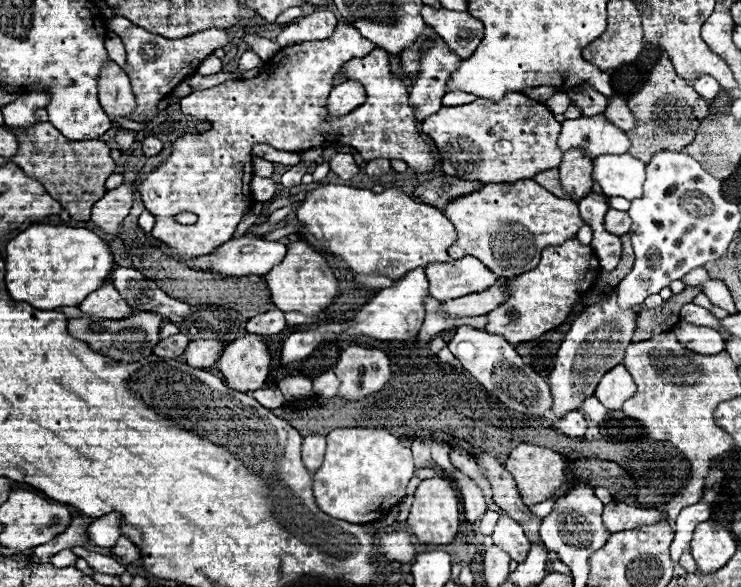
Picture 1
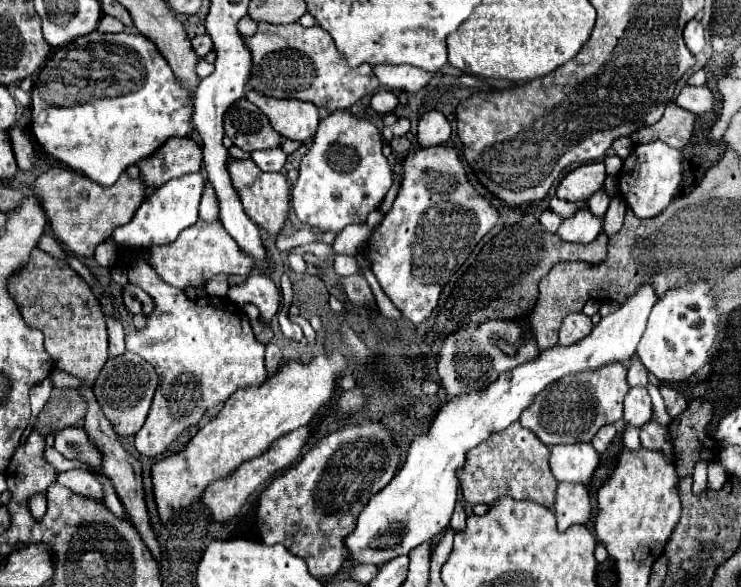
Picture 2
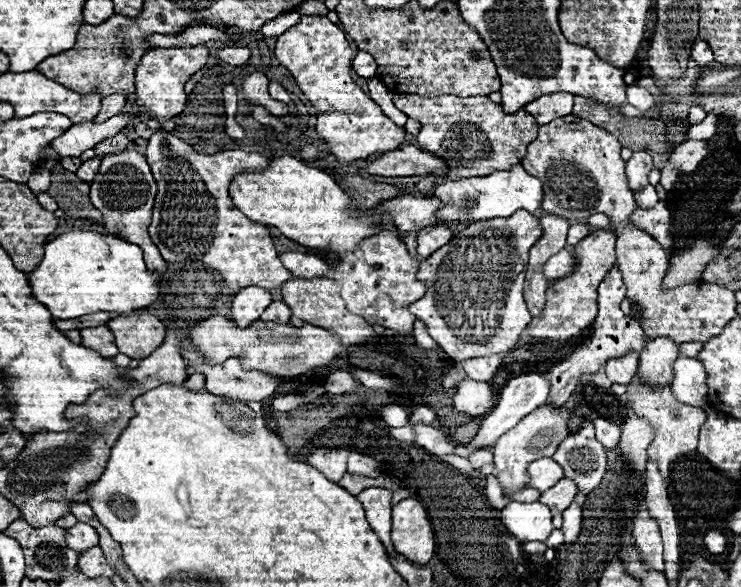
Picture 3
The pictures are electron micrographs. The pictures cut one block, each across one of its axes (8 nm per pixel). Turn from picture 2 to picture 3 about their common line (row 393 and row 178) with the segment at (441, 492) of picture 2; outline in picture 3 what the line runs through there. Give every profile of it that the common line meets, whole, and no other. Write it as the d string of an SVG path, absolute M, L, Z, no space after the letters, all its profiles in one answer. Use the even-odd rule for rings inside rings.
M520 164L512 166L510 170L494 172L490 176L482 178L468 178L468 180L458 180L458 182L442 182L436 186L434 196L442 198L444 208L438 210L440 218L448 220L492 220L492 218L508 218L516 214L518 210L528 210L530 214L536 214L542 208L542 182L540 178L528 174Z

